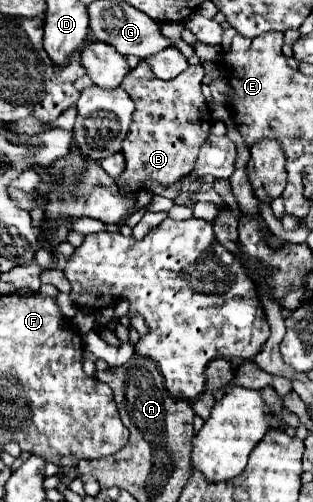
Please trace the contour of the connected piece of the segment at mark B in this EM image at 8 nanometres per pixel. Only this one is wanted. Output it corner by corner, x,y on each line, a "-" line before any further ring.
140,60
140,64
126,74
126,78
122,80
122,88
136,102
136,110
132,114
128,134
122,142
122,154
126,158
126,170
118,178
118,186
122,186
124,190
130,190
130,192
136,192
136,190
140,190
144,180
156,180
160,184
174,184
182,176
186,176
194,170
200,146
210,136
210,128
212,128
210,108
208,108
206,98
202,94
202,78
204,78
204,68
202,68
202,64
198,64
198,66
188,66
176,78
164,82
164,80
158,80
152,76
152,70
150,70
146,60

